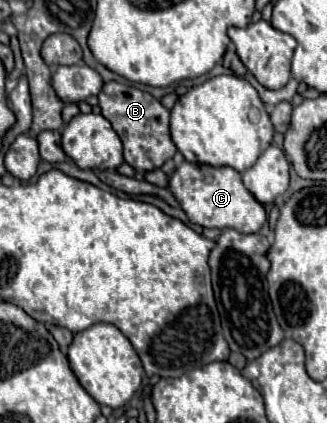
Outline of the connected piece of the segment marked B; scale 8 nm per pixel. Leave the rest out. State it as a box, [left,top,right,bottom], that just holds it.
[99,81,177,173]

